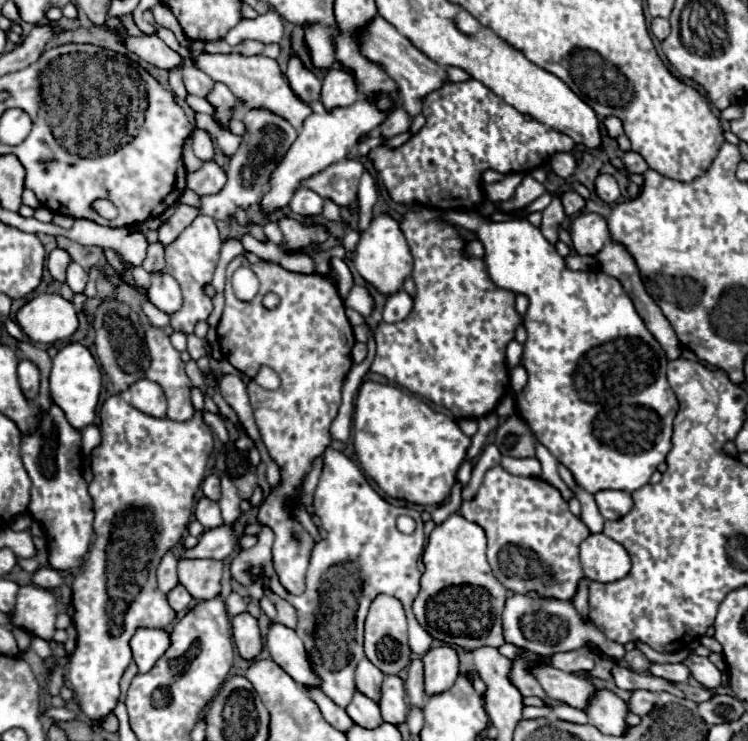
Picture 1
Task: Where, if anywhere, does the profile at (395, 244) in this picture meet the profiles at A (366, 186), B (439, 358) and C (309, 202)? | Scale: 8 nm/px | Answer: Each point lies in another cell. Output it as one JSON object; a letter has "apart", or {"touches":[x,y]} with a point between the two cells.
{"A":{"touches":[368,225]},"B":{"touches":[408,246]},"C":"apart"}

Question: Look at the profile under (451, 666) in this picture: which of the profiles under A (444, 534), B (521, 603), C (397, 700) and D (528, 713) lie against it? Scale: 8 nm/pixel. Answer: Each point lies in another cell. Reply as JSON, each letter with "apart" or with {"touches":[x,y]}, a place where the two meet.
{"A":{"touches":[447,644]},"B":"apart","C":"apart","D":"apart"}

